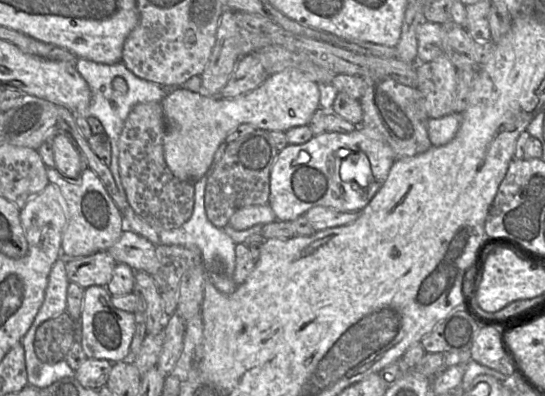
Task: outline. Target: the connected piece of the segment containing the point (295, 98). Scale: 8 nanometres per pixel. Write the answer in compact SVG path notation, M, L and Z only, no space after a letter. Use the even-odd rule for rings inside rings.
M298 70L276 72L257 88L240 96L224 99L182 88L167 91L160 101L166 122L163 140L165 162L181 181L196 183L212 164L214 154L228 134L240 124L252 124L266 131L287 131L308 125L319 108L319 84Z

